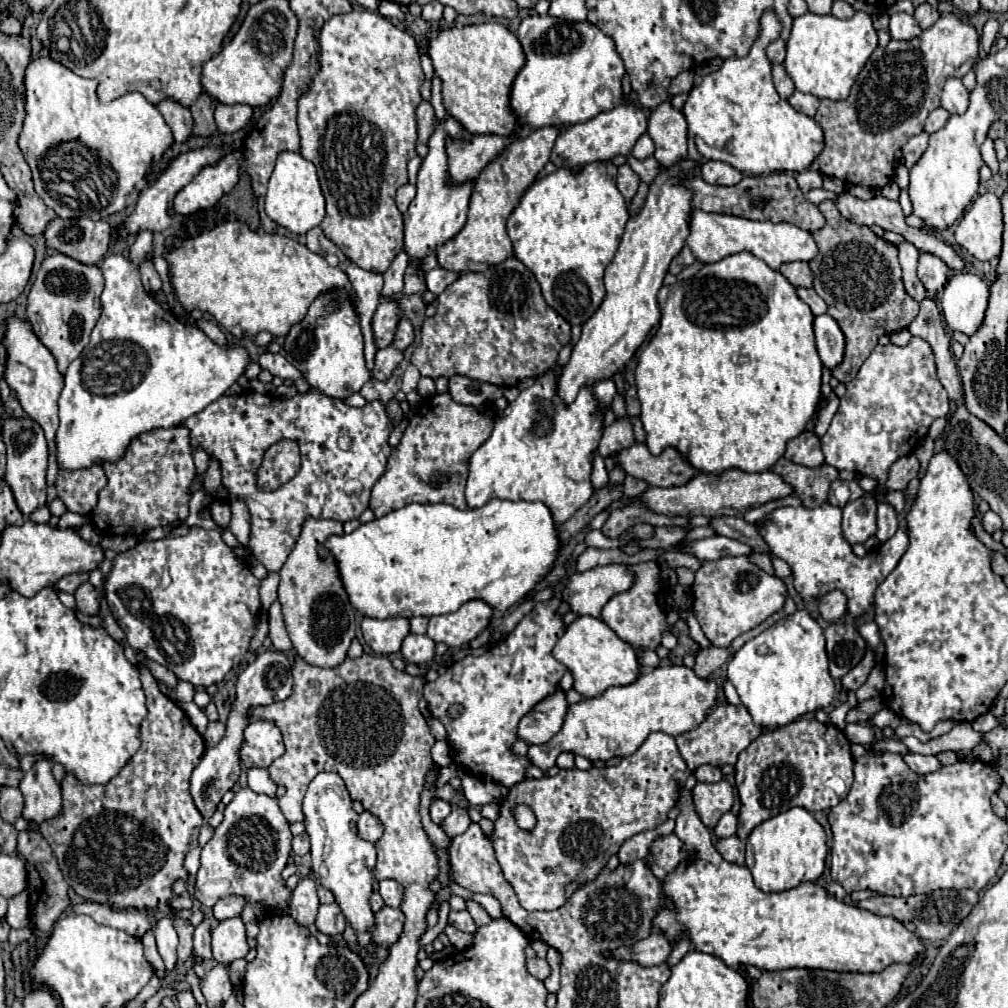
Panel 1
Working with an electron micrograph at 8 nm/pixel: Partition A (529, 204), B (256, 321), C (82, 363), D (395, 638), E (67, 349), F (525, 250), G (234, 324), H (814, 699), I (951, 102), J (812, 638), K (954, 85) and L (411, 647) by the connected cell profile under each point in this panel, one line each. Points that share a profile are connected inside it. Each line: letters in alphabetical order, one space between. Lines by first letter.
A F
B G
C
D
E
H J
I K
L

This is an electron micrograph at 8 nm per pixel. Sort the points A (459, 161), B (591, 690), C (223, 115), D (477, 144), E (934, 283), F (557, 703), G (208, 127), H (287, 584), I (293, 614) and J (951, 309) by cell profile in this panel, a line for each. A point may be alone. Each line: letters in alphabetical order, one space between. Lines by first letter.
A D
B
C
E
F
G
H I
J

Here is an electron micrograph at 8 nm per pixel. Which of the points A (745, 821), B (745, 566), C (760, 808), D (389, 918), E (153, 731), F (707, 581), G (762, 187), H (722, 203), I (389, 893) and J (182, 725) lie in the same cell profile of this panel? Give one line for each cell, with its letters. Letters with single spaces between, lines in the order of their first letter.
A C
B F
D
E J
G H
I

